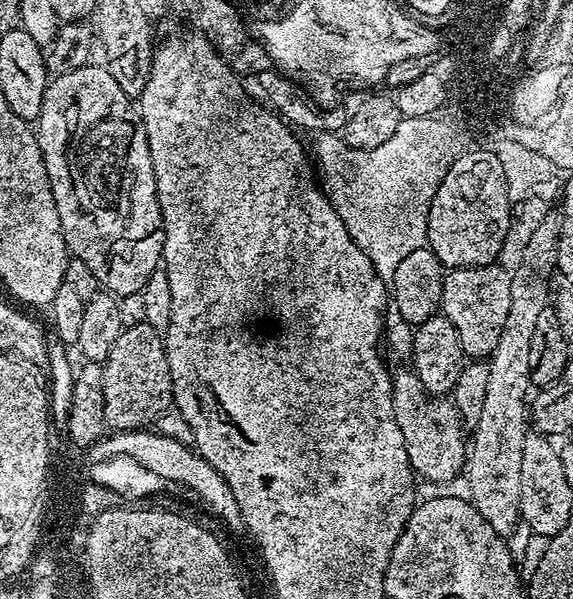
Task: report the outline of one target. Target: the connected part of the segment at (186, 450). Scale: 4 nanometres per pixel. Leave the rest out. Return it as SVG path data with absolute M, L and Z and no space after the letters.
M146 429L143 431L113 432L87 448L86 455L88 455L88 461L91 464L105 461L117 455L130 456L157 475L175 479L176 482L180 482L194 490L197 498L202 501L204 499L205 503L214 512L220 514L225 528L229 532L236 527L240 527L244 531L247 530L234 491L230 489L230 485L226 485L222 475L193 448L186 447L181 442L174 441L173 438L162 437L155 431Z

